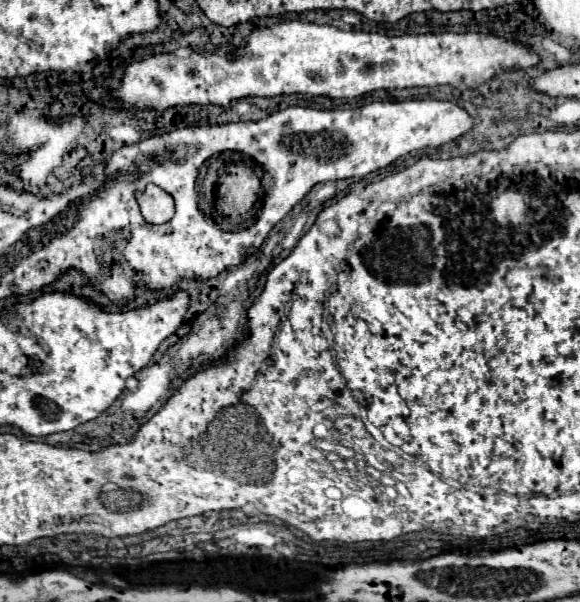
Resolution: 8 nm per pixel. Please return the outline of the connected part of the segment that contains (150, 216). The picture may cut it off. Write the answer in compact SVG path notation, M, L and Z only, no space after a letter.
M148 184L146 190L136 196L138 196L138 204L140 204L140 210L142 210L142 216L146 218L146 222L166 224L174 216L174 200L162 188Z

